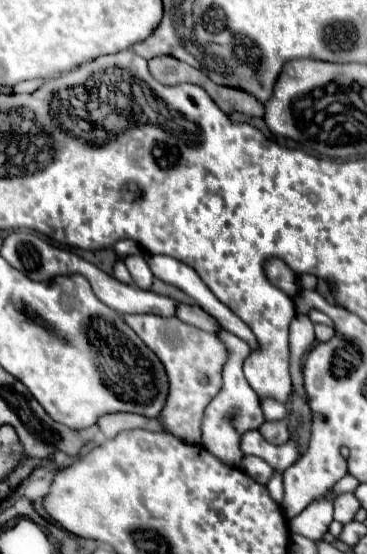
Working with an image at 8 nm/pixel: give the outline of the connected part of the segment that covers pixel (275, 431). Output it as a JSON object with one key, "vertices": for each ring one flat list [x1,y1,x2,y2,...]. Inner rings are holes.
{"vertices":[[281,419,281,421,275,421,275,423,263,423,259,427,259,433,273,445,281,445,289,439,289,421,287,419]]}

